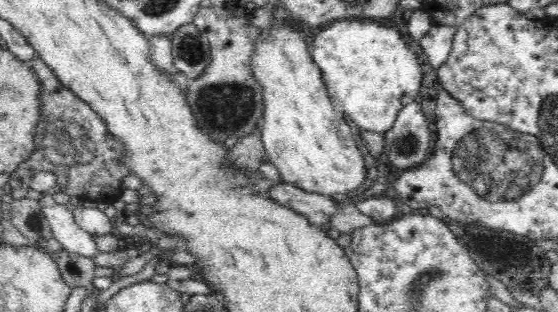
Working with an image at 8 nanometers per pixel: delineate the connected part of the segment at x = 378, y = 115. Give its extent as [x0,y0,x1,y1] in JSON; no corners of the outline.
[311,19,423,134]

